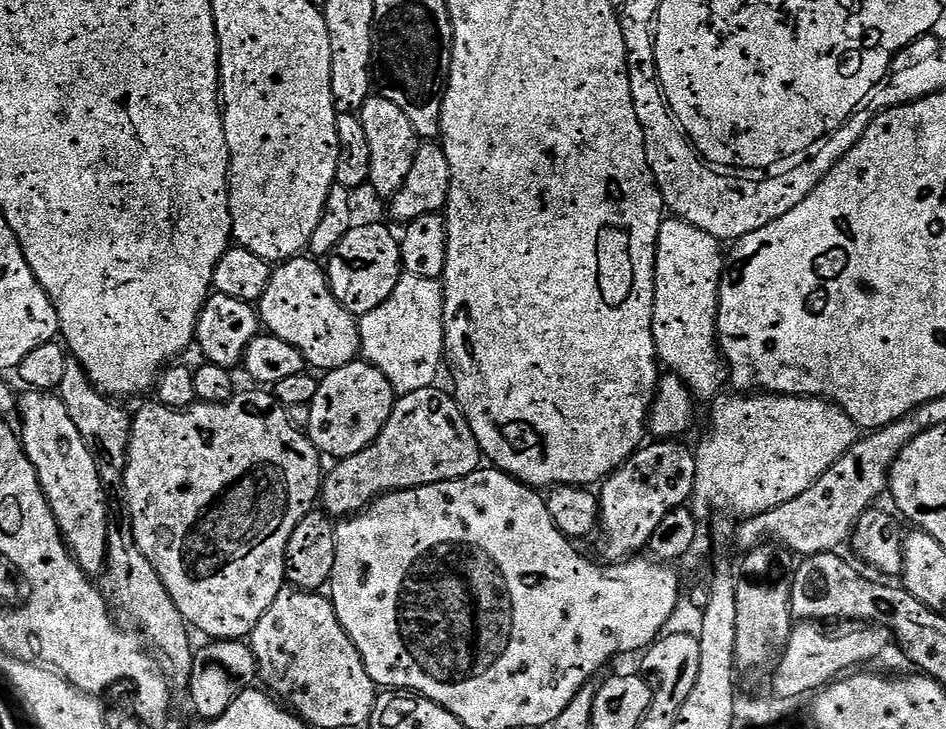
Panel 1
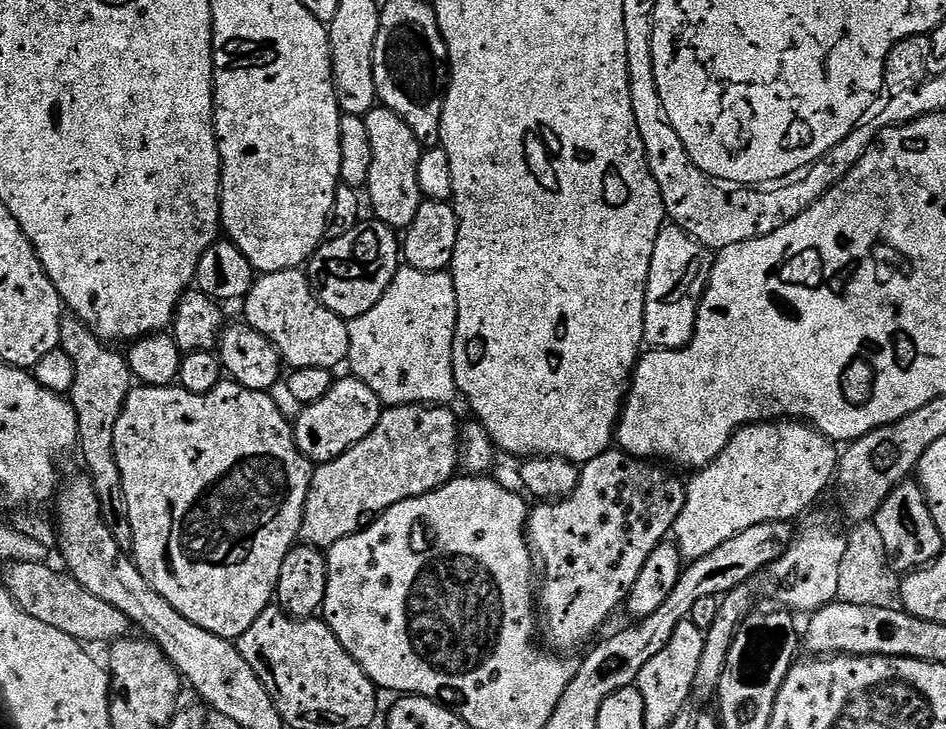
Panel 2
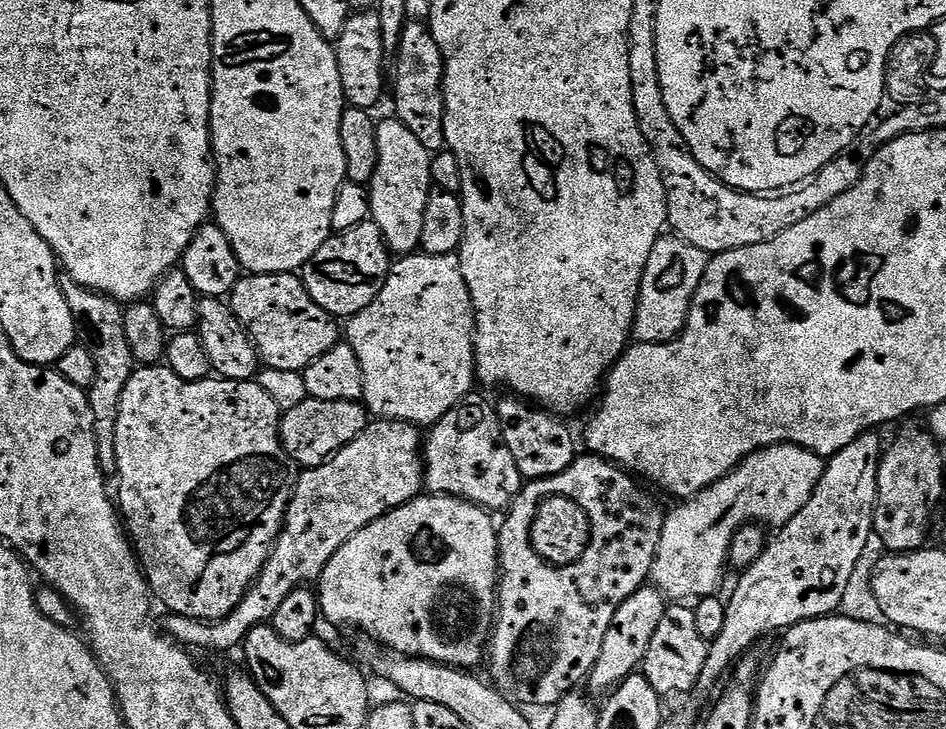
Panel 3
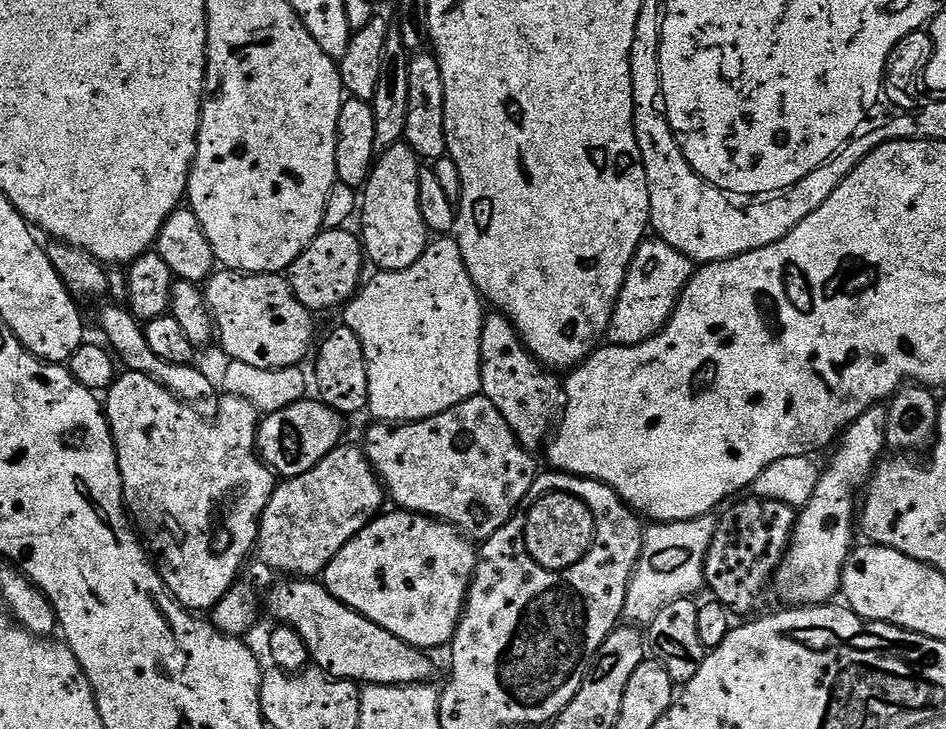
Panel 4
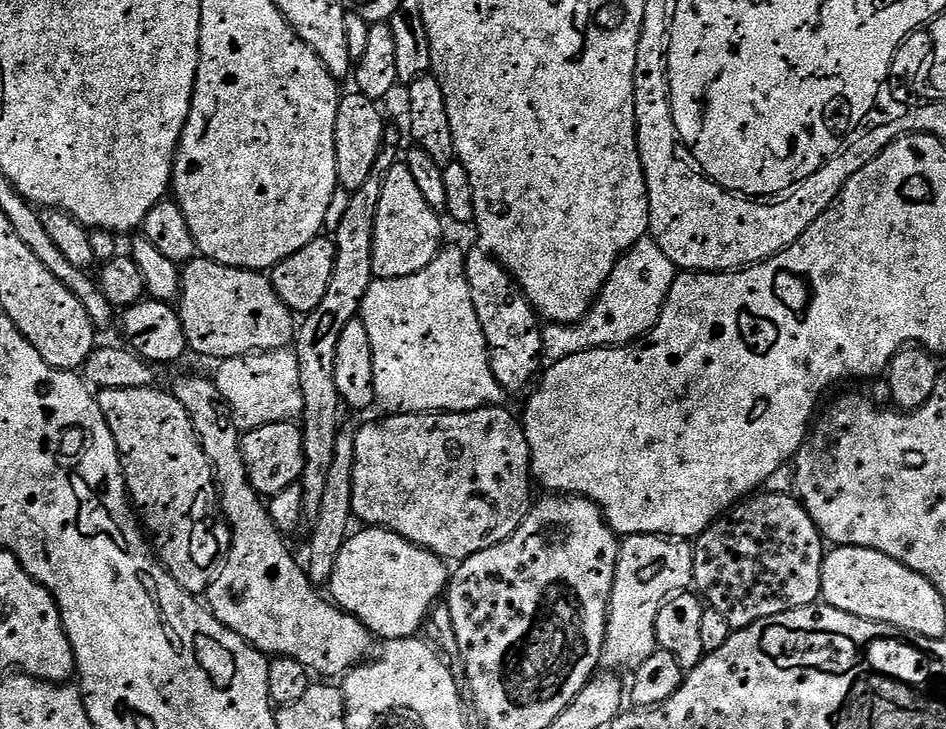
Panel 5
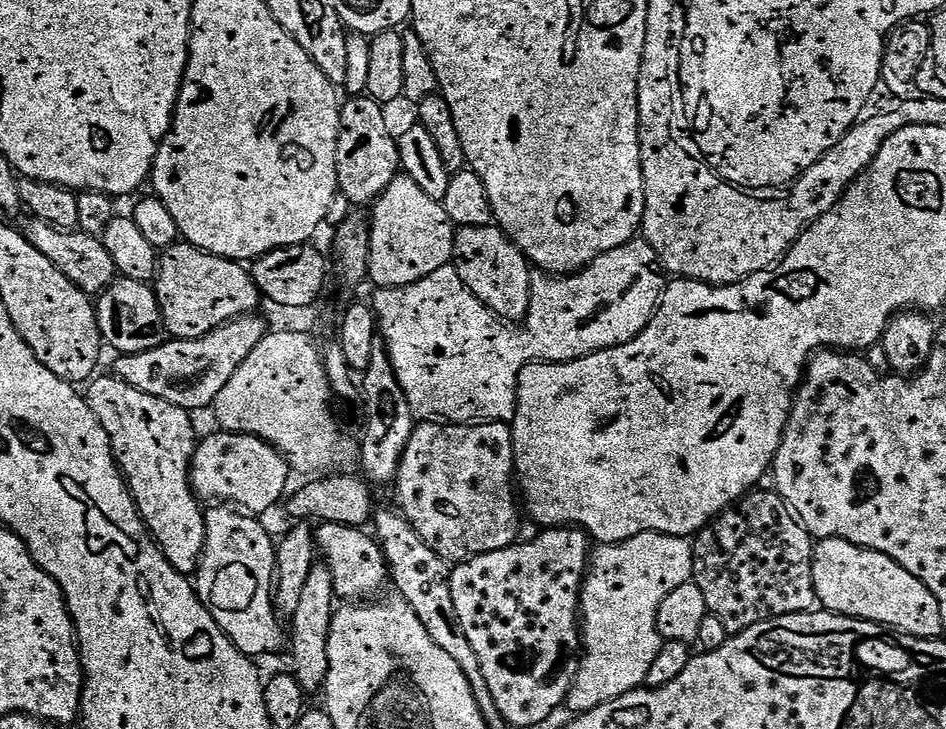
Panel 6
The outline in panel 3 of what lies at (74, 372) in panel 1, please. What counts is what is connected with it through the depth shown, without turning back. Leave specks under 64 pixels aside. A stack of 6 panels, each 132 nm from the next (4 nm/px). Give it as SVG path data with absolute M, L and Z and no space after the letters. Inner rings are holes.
M66 274L60 276L60 289L66 298L66 306L70 306L70 314L74 318L76 343L82 345L90 354L90 358L94 360L94 380L86 390L88 405L92 411L100 469L105 474L112 474L116 471L114 434L116 433L118 406L122 398L122 390L134 371L133 357L123 329L125 309L112 297L90 290L74 282Z

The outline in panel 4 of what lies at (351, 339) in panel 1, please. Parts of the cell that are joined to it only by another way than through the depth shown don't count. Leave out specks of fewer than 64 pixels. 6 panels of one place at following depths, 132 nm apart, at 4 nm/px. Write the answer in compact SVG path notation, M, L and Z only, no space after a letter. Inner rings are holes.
M217 270L208 277L203 293L208 311L212 313L218 344L220 340L220 348L228 355L229 361L241 360L246 362L246 366L258 366L258 370L295 368L305 363L303 360L307 358L308 351L309 356L313 351L314 341L317 339L316 328L312 325L313 313L306 306L302 306L302 302L298 302L283 275Z

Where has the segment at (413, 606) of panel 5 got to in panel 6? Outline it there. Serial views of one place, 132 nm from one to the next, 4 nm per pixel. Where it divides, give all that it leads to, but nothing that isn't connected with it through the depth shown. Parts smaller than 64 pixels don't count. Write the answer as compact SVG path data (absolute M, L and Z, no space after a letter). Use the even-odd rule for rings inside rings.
M324 522L315 529L314 535L323 559L336 579L337 597L348 602L360 602L372 598L375 592L384 588L390 580L390 571L384 557L384 550L371 535L368 536L356 526Z

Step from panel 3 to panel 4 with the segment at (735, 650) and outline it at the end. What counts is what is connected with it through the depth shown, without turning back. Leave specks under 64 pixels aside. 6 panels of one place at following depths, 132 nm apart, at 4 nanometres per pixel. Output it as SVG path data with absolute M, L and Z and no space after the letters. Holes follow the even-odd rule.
M875 404L839 437L836 457L821 471L814 498L799 509L792 543L774 577L785 605L824 606L835 601L832 599L841 591L844 567L854 551L852 539L858 536L858 497L888 448L888 426L887 405Z

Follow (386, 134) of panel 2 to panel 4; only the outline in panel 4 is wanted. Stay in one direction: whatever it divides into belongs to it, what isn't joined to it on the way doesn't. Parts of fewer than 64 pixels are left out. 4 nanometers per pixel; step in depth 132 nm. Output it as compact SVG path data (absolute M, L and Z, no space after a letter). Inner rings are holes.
M401 142L390 146L390 150L377 155L372 172L368 175L368 183L362 189L362 207L358 212L358 221L360 220L359 235L362 237L362 243L367 259L372 260L375 266L381 272L397 272L406 270L422 258L422 254L427 250L430 243L430 233L422 218L420 209L420 174L422 171L422 161L416 152L408 147L407 143Z

